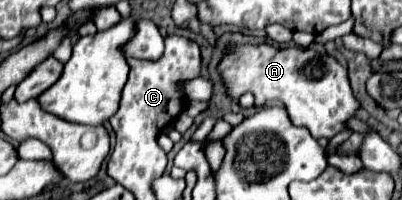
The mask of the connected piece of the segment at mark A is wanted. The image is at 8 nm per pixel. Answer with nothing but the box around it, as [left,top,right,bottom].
[217,42,357,140]

